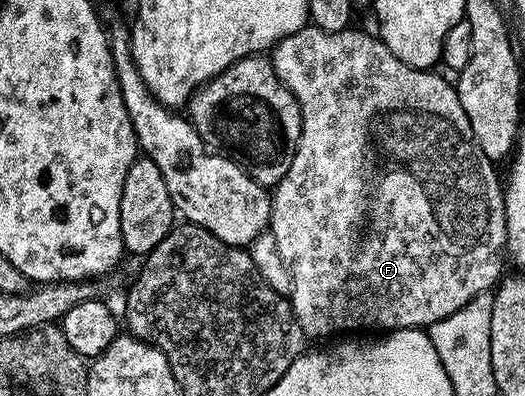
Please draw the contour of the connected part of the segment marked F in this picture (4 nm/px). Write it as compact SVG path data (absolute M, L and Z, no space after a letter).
M309 23L304 29L295 31L295 35L283 38L271 53L279 79L295 95L301 108L301 134L295 159L287 175L272 190L273 211L269 216L267 229L273 233L277 246L283 247L291 235L289 222L305 223L305 231L289 241L291 246L297 248L285 251L283 256L293 284L293 314L309 339L329 337L343 329L359 329L365 326L375 327L377 329L374 330L377 331L428 327L450 317L467 302L488 294L503 276L501 253L503 257L503 250L507 245L503 181L502 178L497 178L497 173L493 170L496 169L494 162L489 161L487 155L483 155L483 151L479 151L479 147L473 142L471 123L467 119L467 111L463 111L463 103L459 103L456 88L450 82L448 85L437 71L416 69L391 55L380 36L372 32L356 33L355 29L350 27L342 33L328 33Z

